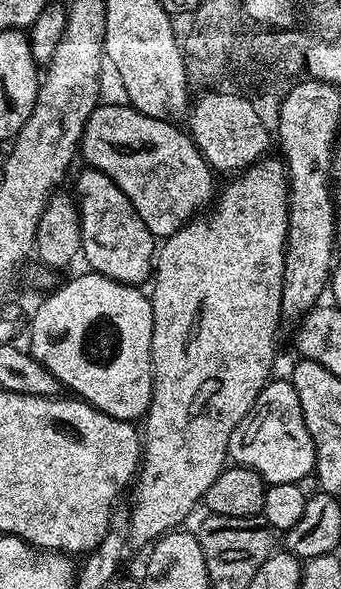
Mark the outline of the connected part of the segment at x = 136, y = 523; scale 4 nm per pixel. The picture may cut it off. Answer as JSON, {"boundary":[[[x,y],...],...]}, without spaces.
{"boundary":[[[266,155],[258,160],[254,164],[248,166],[246,169],[239,172],[237,175],[231,176],[230,182],[226,186],[221,186],[220,192],[217,194],[216,200],[213,202],[212,208],[205,214],[206,221],[200,221],[201,219],[189,220],[186,225],[182,225],[178,230],[169,237],[165,238],[157,246],[156,249],[156,260],[152,270],[152,286],[154,290],[149,290],[148,296],[152,303],[152,315],[154,316],[154,322],[152,323],[152,367],[154,368],[154,386],[152,387],[152,399],[150,400],[150,410],[147,411],[144,418],[144,448],[142,450],[142,460],[140,462],[140,472],[136,477],[136,484],[133,486],[134,489],[134,506],[130,509],[130,525],[128,524],[128,537],[131,542],[134,541],[138,545],[149,546],[151,543],[158,540],[159,537],[164,533],[177,530],[178,525],[190,512],[193,511],[197,505],[205,498],[208,487],[212,487],[212,483],[216,483],[216,479],[222,473],[223,469],[227,468],[228,465],[228,443],[230,442],[230,436],[232,431],[240,423],[240,419],[244,419],[244,415],[248,415],[248,411],[256,403],[256,399],[260,395],[260,391],[266,385],[267,381],[271,380],[272,374],[270,373],[274,369],[274,340],[278,337],[278,321],[283,320],[282,315],[282,288],[284,287],[284,267],[286,266],[286,236],[288,235],[288,207],[290,206],[290,187],[288,184],[288,178],[286,176],[285,164],[277,156],[271,157]]]}

